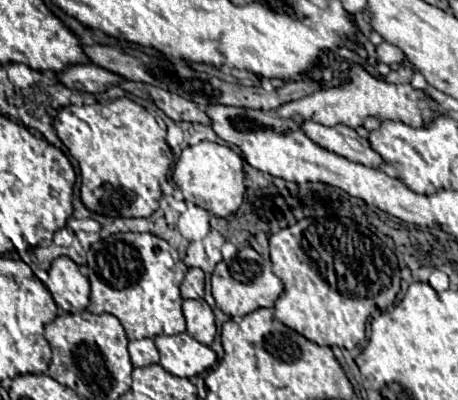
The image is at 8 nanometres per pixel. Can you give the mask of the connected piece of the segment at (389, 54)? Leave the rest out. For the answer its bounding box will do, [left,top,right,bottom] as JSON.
[376,43,404,65]

